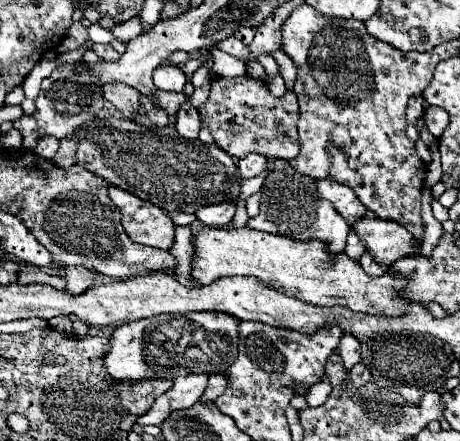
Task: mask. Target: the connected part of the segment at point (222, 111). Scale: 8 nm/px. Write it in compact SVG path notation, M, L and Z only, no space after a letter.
M250 76L212 80L210 96L204 106L198 108L200 126L210 128L210 134L226 154L232 158L244 158L250 152L262 154L268 160L292 160L300 150L298 142L298 100L294 92L286 92L282 98L274 98L264 80Z

